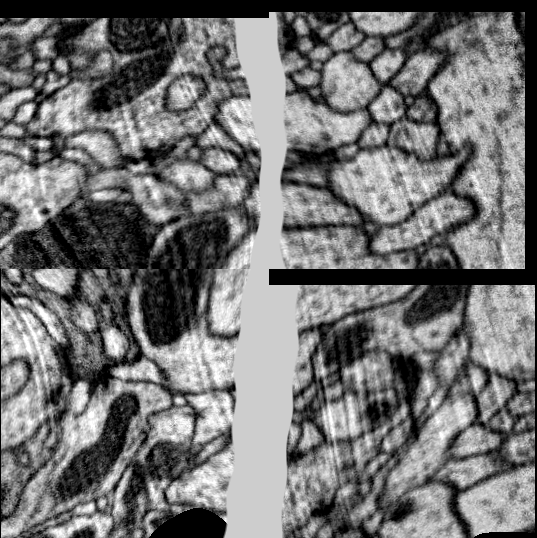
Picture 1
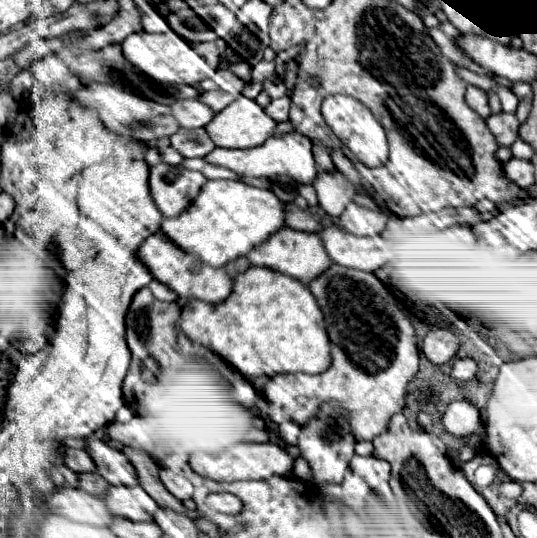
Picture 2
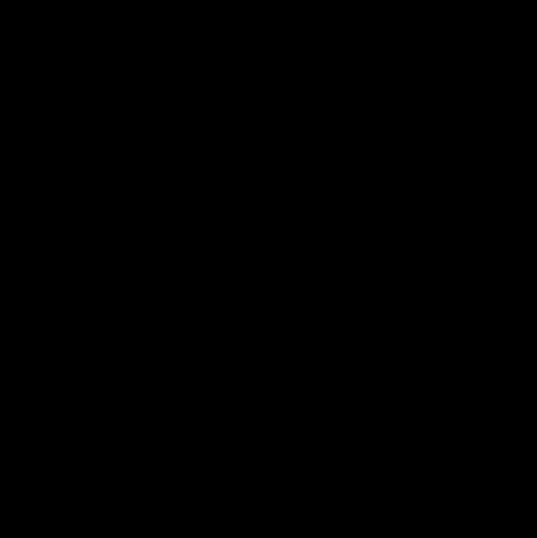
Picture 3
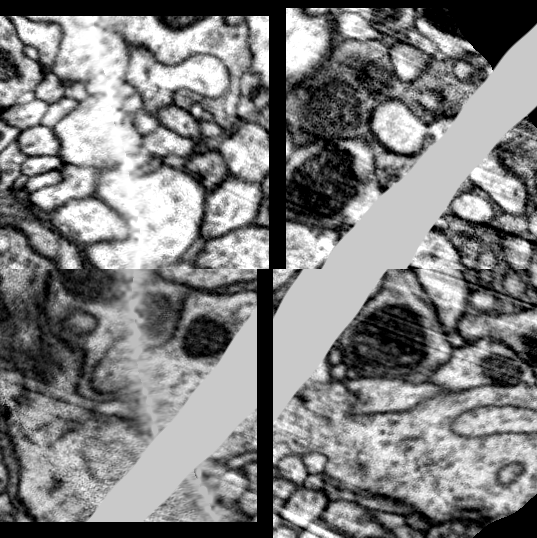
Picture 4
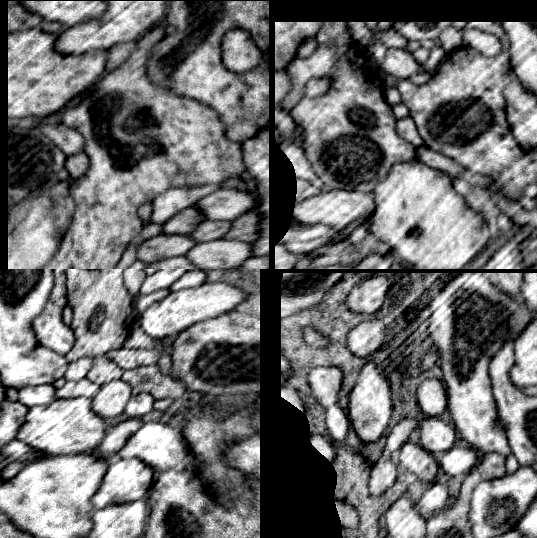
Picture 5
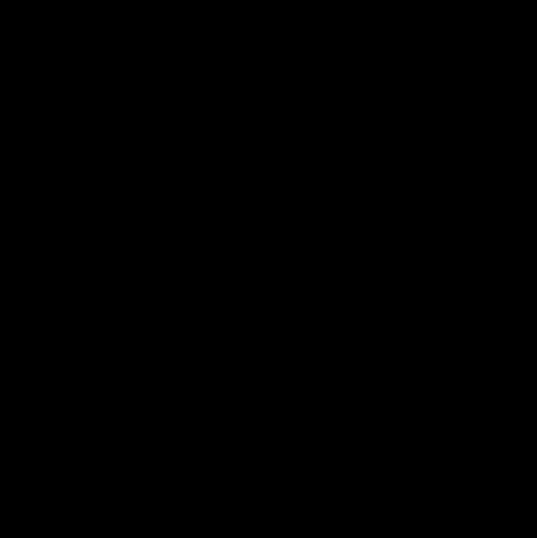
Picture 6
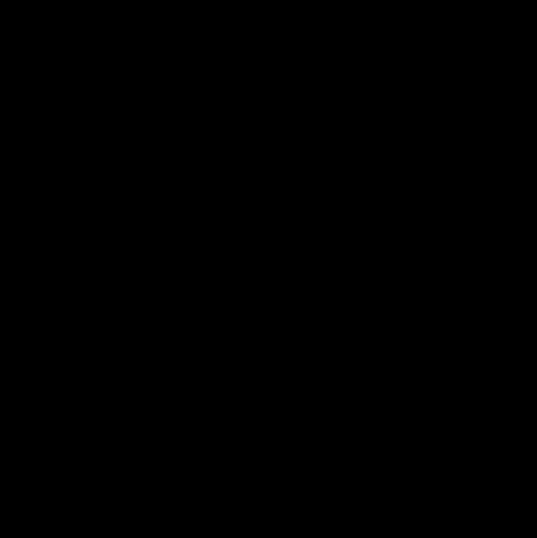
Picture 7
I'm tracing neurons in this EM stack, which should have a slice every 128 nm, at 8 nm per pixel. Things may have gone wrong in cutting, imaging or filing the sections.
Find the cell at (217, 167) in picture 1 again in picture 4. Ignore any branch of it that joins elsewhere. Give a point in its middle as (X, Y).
(157, 84)

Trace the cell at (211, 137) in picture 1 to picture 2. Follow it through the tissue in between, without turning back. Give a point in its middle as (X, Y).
(323, 161)

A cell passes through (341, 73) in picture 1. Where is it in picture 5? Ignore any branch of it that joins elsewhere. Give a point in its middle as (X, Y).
(64, 426)

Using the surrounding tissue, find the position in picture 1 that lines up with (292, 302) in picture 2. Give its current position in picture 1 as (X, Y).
(238, 267)

